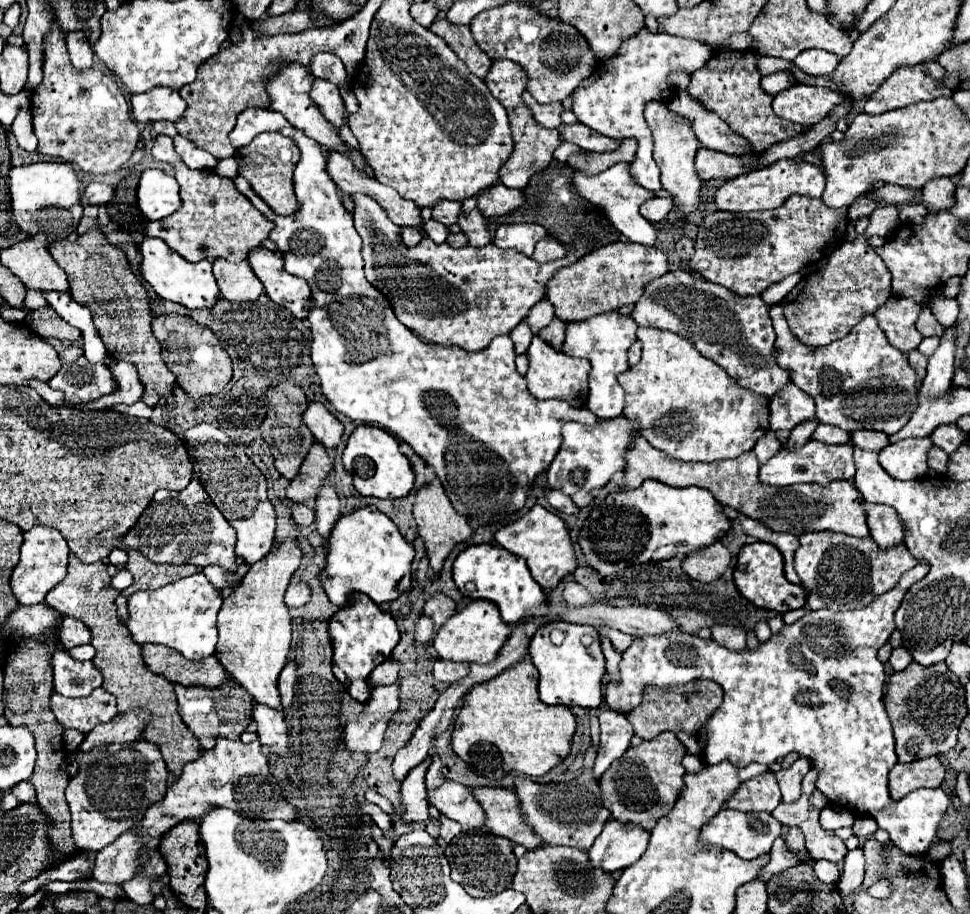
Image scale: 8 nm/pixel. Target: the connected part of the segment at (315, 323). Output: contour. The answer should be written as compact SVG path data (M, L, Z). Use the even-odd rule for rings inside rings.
M246 109L244 113L238 115L238 123L236 127L232 129L230 133L230 141L235 149L250 144L250 141L264 132L277 132L284 133L286 137L292 137L294 143L298 145L302 157L296 165L296 171L294 171L294 193L298 197L298 211L292 215L292 217L266 217L270 221L274 221L274 229L270 233L270 239L278 245L278 249L282 251L282 257L284 257L284 267L290 275L296 275L296 277L302 277L308 281L308 285L312 287L312 305L310 305L310 315L308 315L308 321L312 323L310 331L312 331L312 349L310 349L310 357L312 357L312 363L316 367L316 375L320 377L320 387L322 387L322 393L324 397L334 405L334 409L338 413L344 413L346 417L354 419L354 421L362 421L362 423L370 423L370 425L376 425L384 431L390 431L392 435L400 437L404 443L408 443L430 467L434 467L438 479L442 481L444 485L444 491L448 495L448 499L452 501L454 509L464 515L472 527L478 527L478 525L492 525L492 523L498 523L500 517L504 515L512 515L516 511L520 511L526 503L526 489L530 489L530 485L536 481L536 477L548 469L548 465L552 463L554 455L558 453L560 449L560 443L562 443L562 425L568 423L568 421L576 421L576 423L582 423L586 427L592 427L598 417L594 417L594 413L590 413L590 409L586 407L572 407L570 403L566 401L558 401L558 399L550 399L550 401L540 401L536 397L530 395L528 387L526 387L526 379L516 371L516 365L514 365L514 343L508 335L500 335L496 339L492 339L492 343L482 349L482 351L476 351L476 353L466 353L464 349L458 349L458 347L442 347L442 345L434 345L434 343L424 343L418 335L414 335L406 325L402 325L396 317L394 317L394 311L390 309L390 303L386 301L386 297L382 297L382 293L372 287L366 277L364 277L364 261L362 261L362 255L360 255L360 247L362 247L362 239L360 235L356 233L354 229L354 221L352 221L352 213L344 209L340 197L338 197L338 189L334 185L334 181L330 179L328 171L326 171L326 157L322 153L322 147L310 139L304 131L300 129L294 129L282 115L278 115L278 111L272 111L272 109Z

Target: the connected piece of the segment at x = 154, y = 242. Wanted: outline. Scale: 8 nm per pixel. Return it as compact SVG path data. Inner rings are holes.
M146 237L144 243L140 245L142 253L142 277L152 285L152 289L166 301L180 303L188 309L212 309L218 301L220 289L218 283L212 275L212 263L210 261L198 261L198 263L188 263L184 257L180 257L176 251L172 251L162 239Z

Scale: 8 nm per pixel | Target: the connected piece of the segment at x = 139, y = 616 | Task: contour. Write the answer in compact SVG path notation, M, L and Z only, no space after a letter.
M204 573L190 575L182 581L174 581L168 587L156 591L136 591L128 597L128 621L130 637L138 643L160 643L176 649L186 659L204 659L214 655L218 641L216 615L220 611L222 597Z

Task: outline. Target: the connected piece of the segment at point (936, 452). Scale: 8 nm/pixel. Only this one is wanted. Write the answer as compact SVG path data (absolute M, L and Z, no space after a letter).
M934 447L930 449L928 453L928 467L938 471L938 473L946 473L946 467L948 467L948 455L940 449L940 447Z

